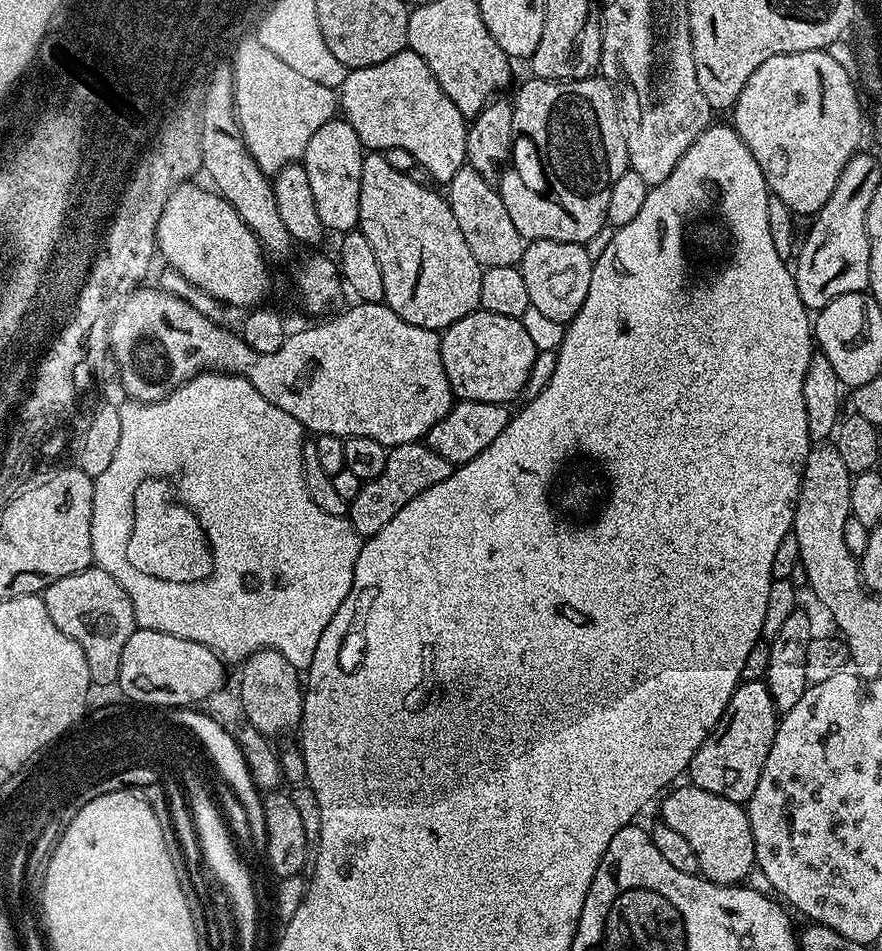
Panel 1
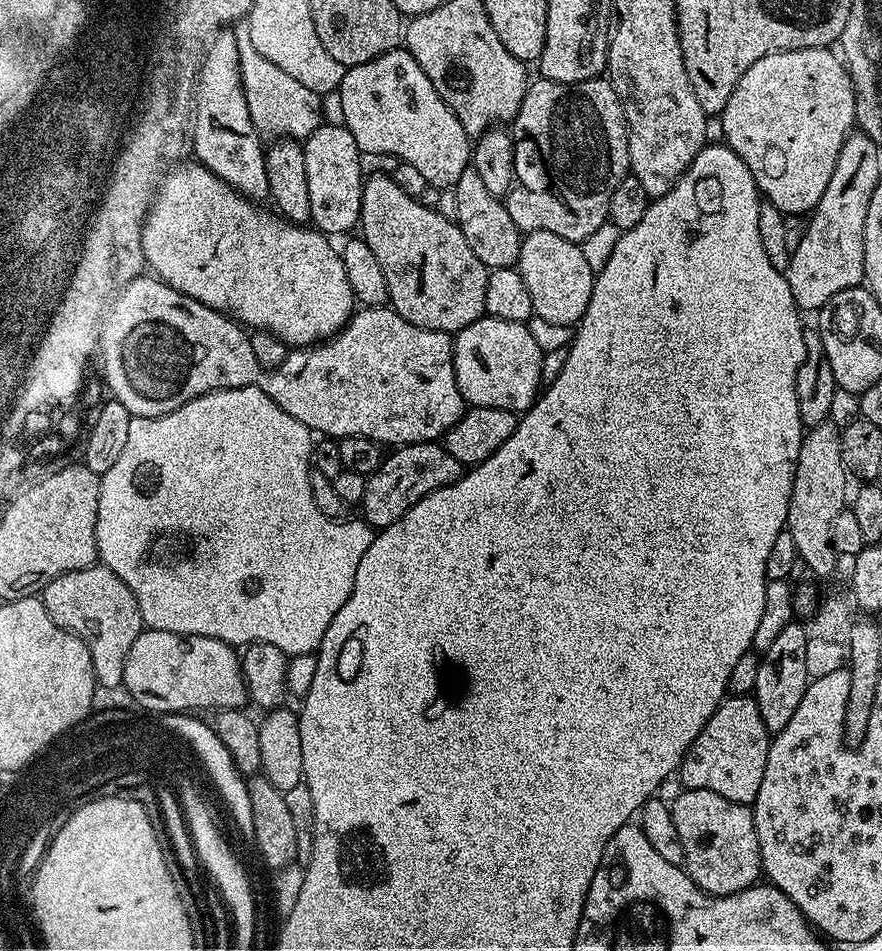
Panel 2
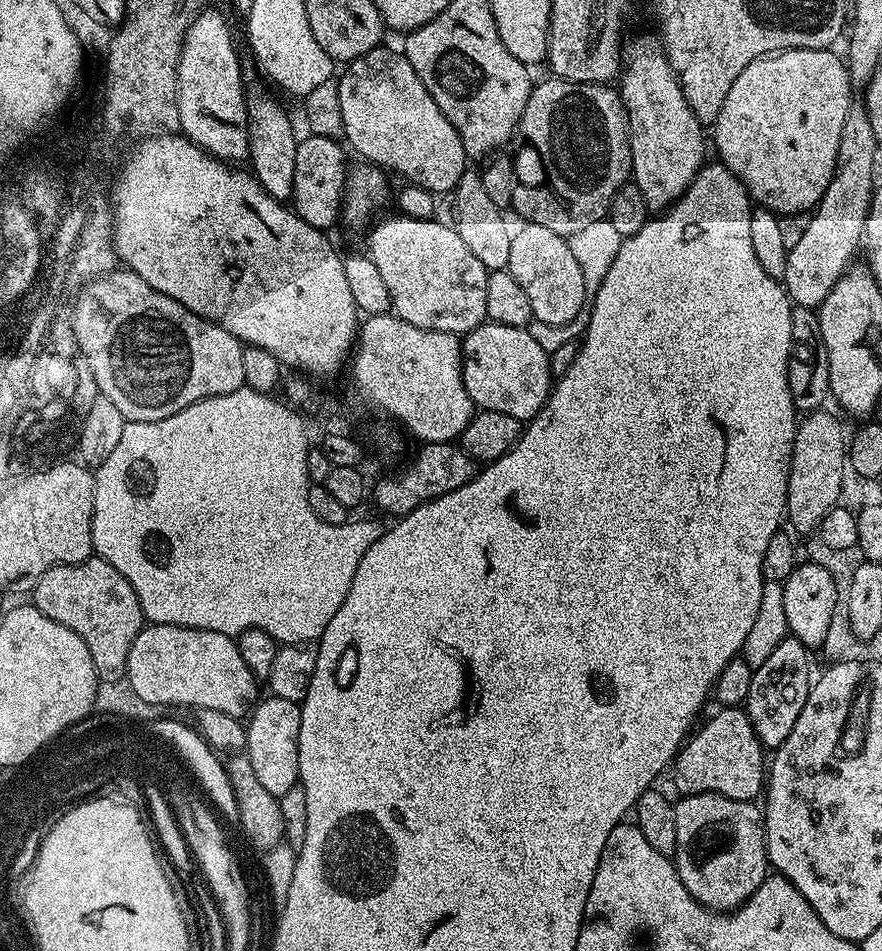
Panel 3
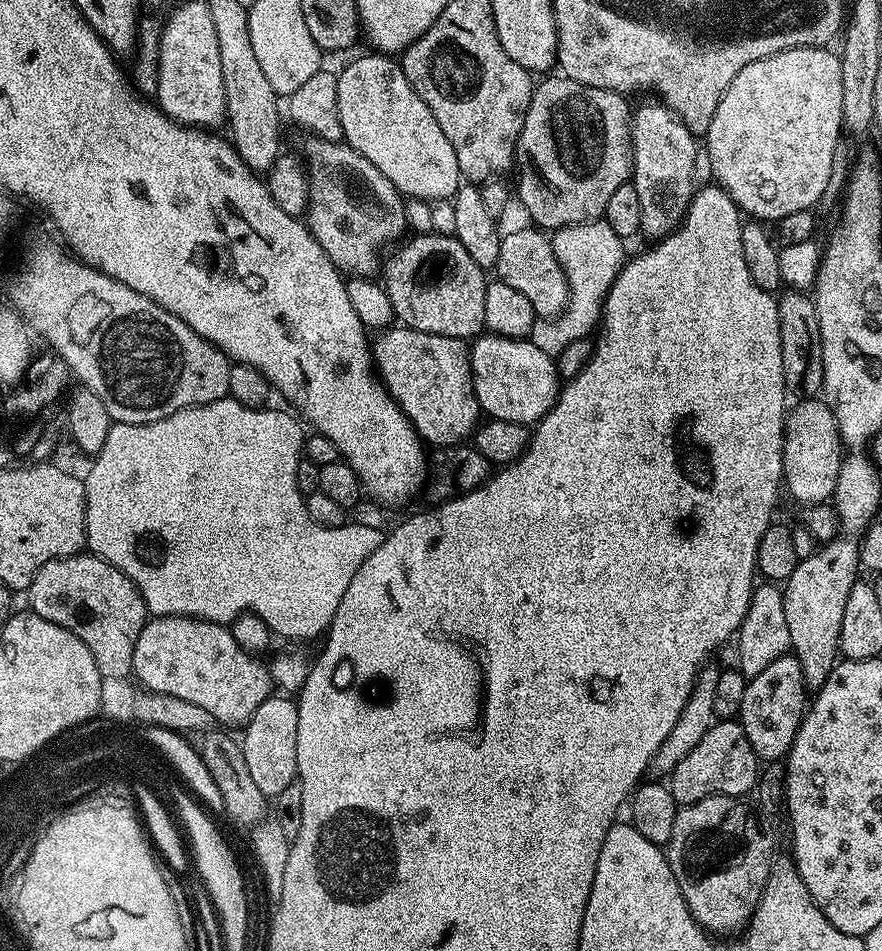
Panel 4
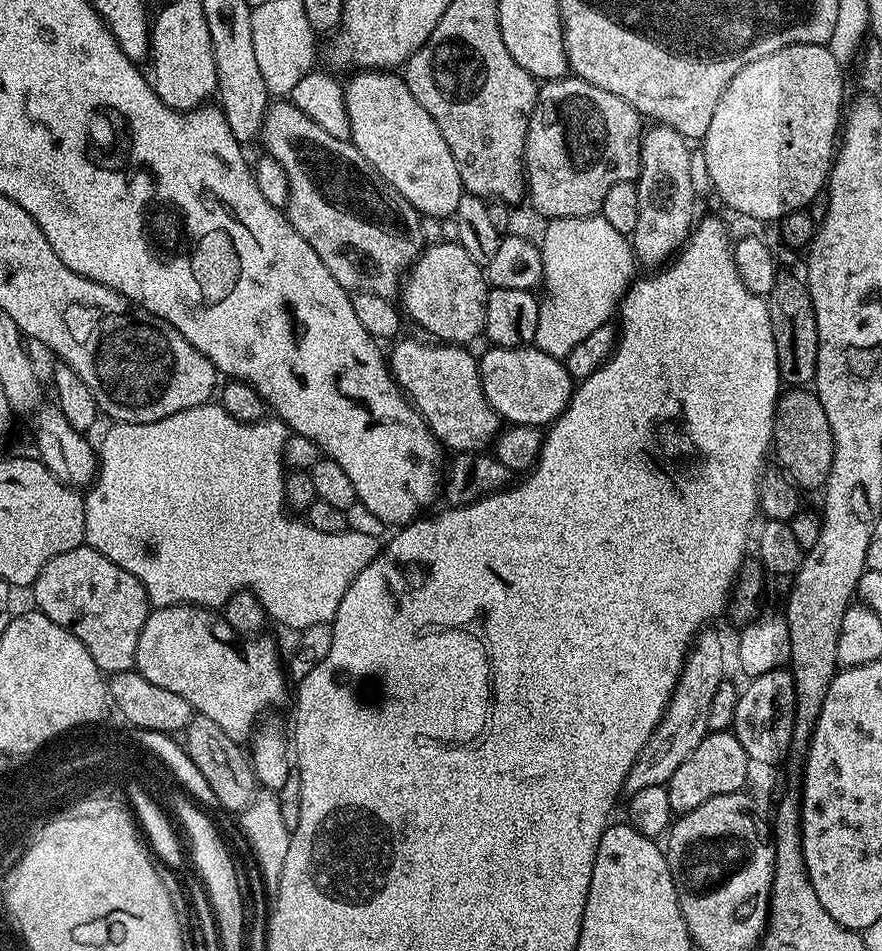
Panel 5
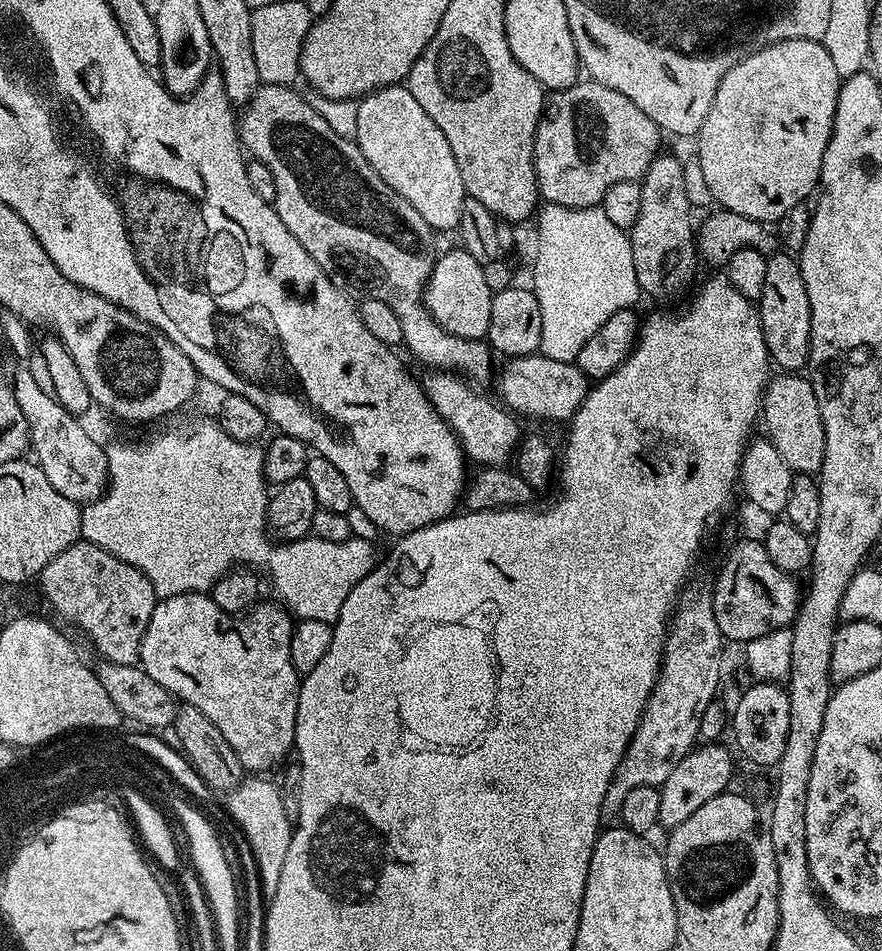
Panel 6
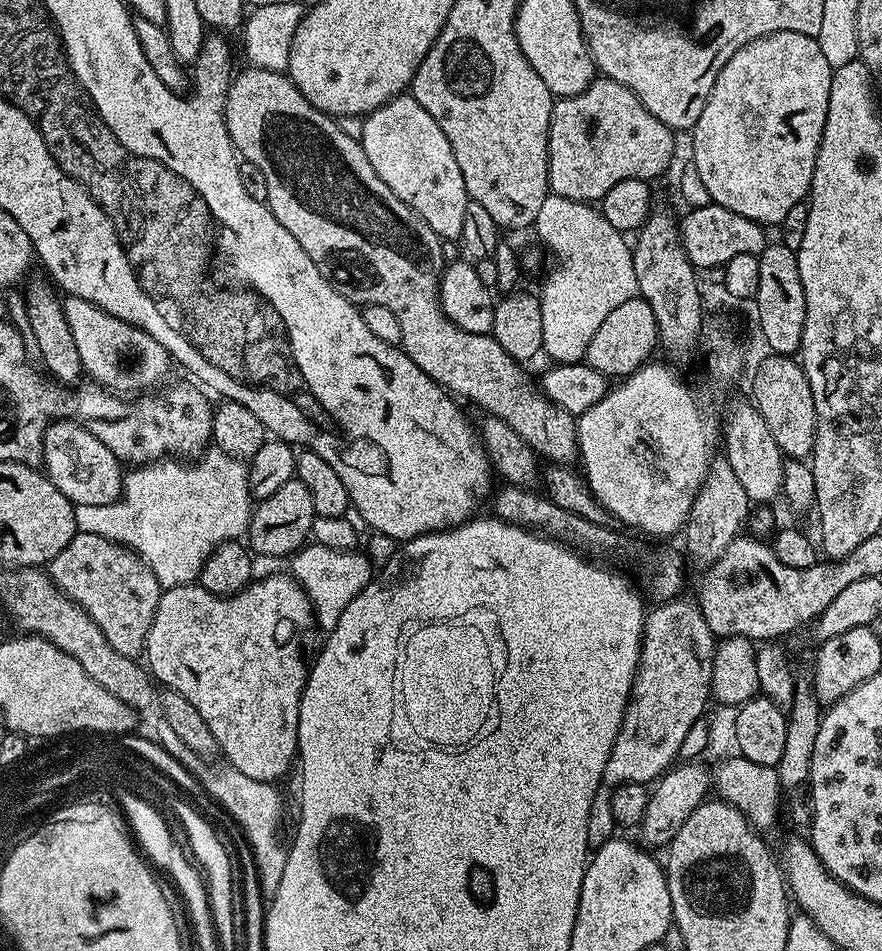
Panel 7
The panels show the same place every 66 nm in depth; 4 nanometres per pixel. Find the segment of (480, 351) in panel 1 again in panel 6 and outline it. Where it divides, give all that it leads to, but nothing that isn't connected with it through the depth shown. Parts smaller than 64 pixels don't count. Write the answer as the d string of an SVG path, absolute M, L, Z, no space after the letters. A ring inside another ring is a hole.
M537 354L535 356L514 356L503 361L504 369L499 369L500 396L503 407L517 417L533 416L540 420L571 421L572 415L588 397L590 381L575 363L558 362L554 358ZM504 399L504 400L503 400Z

